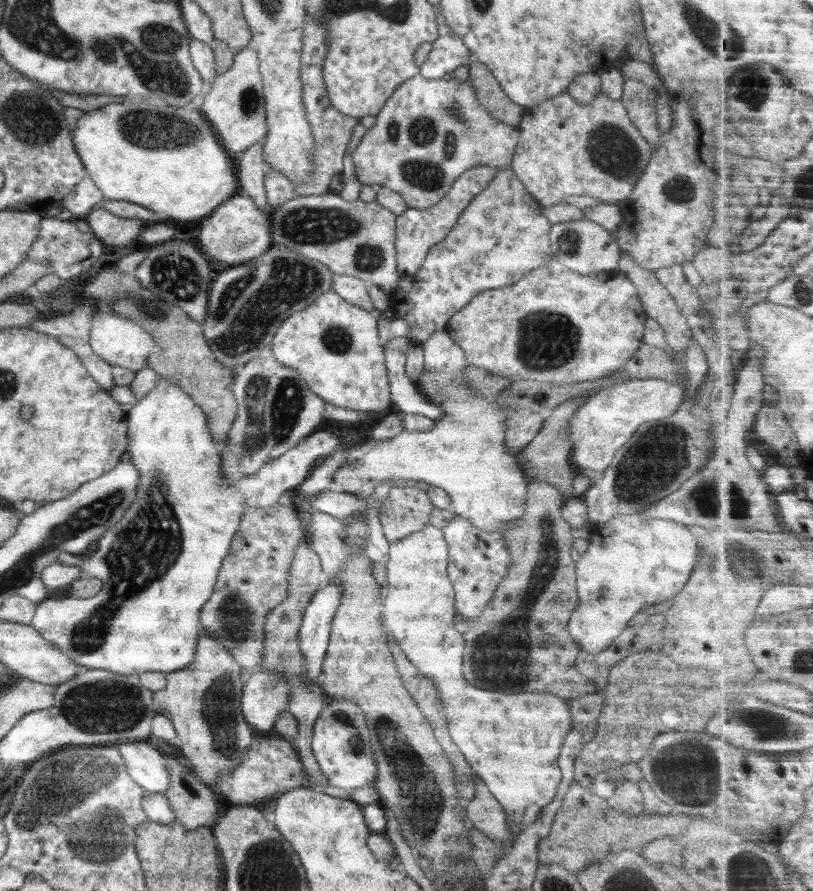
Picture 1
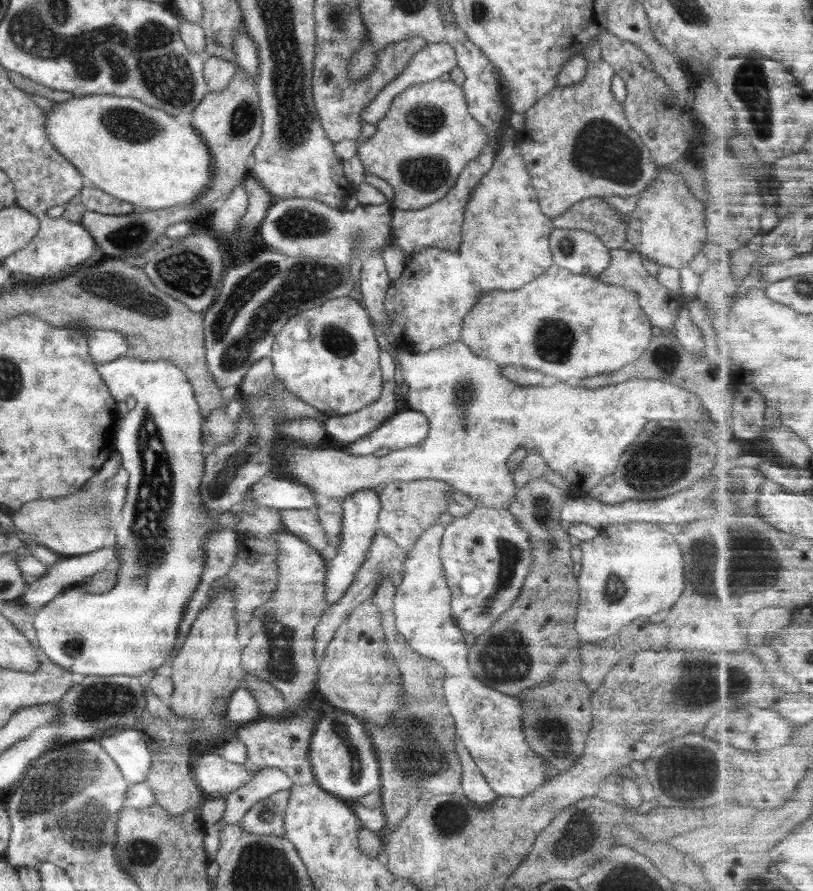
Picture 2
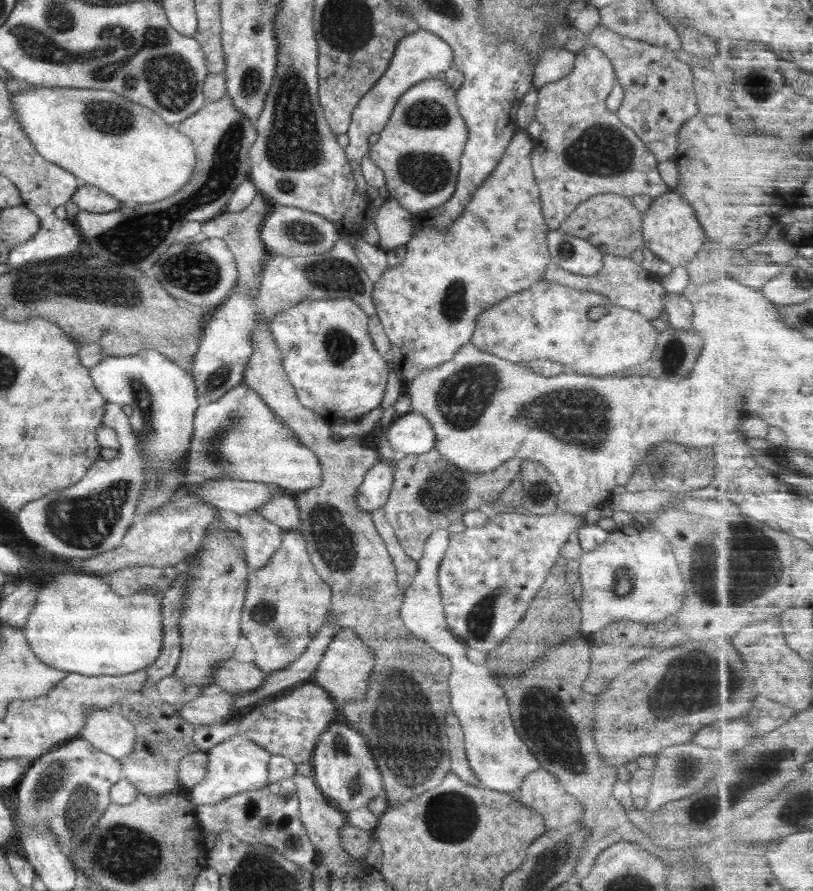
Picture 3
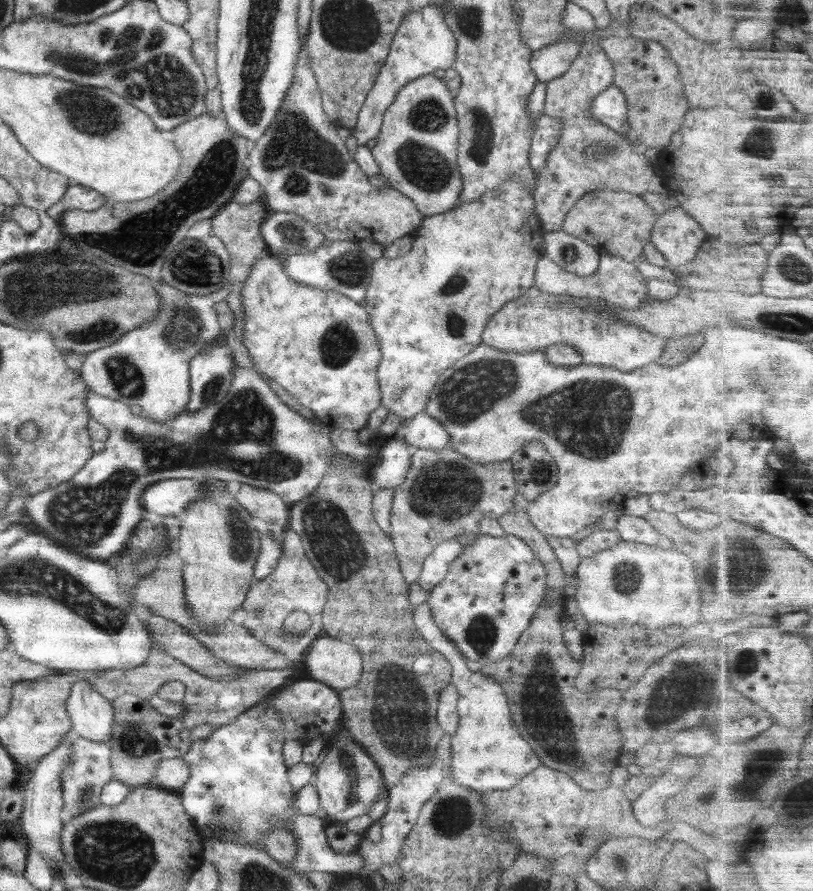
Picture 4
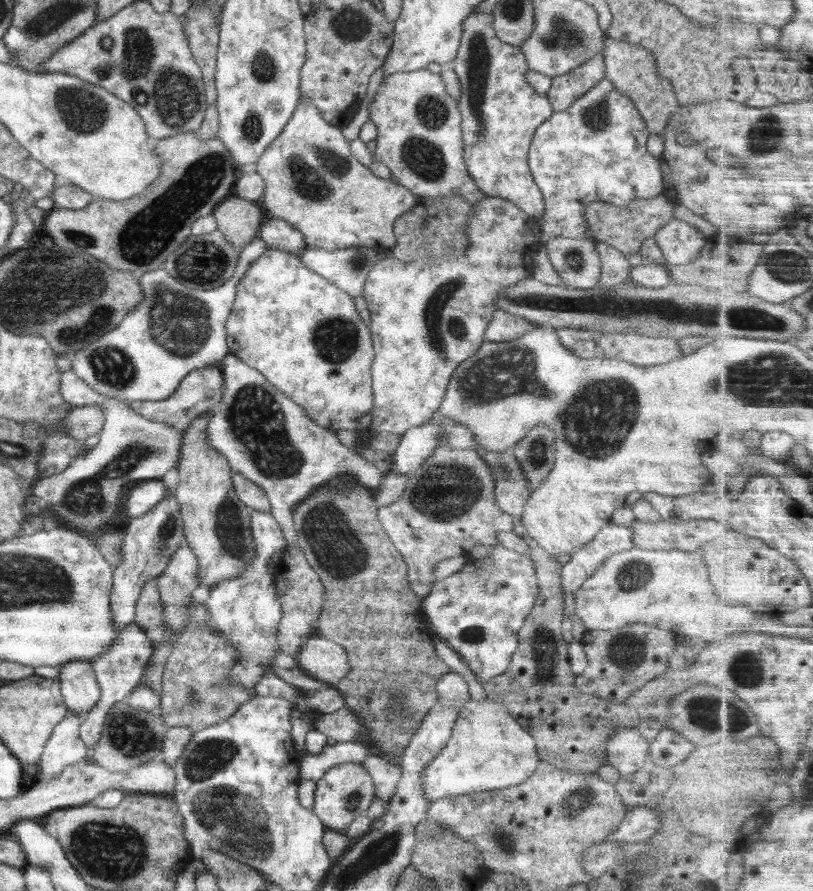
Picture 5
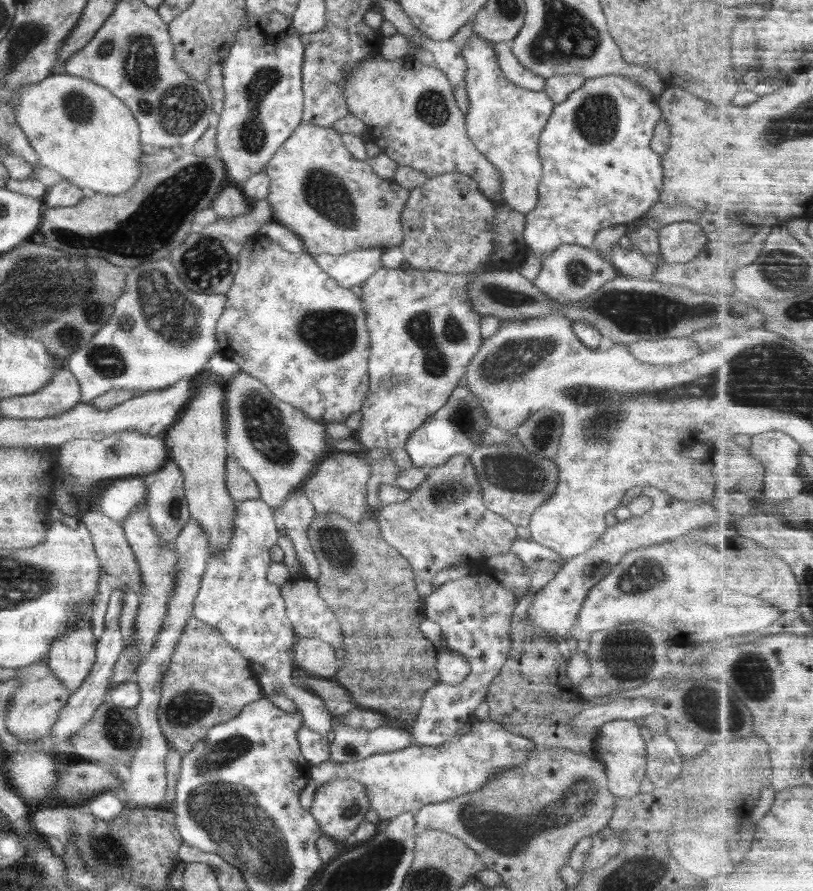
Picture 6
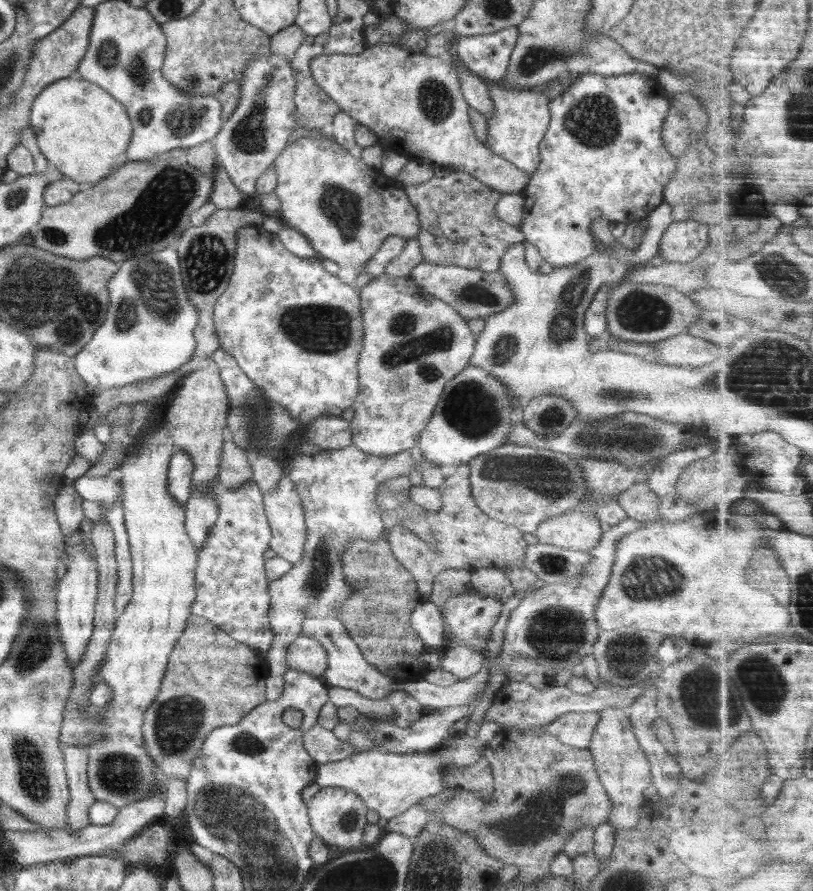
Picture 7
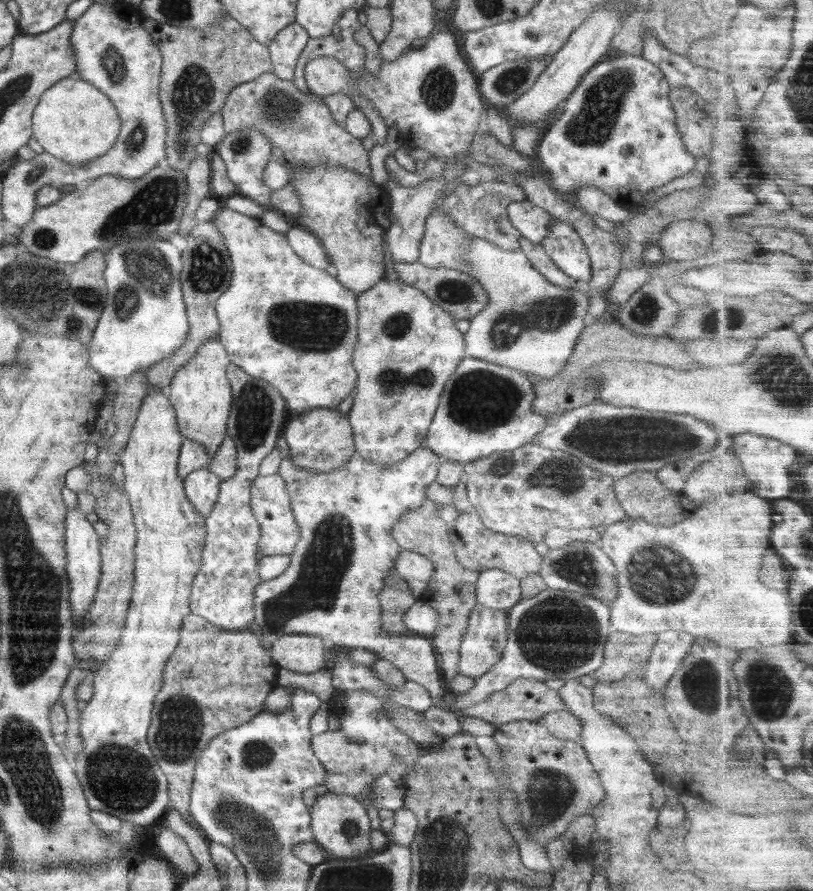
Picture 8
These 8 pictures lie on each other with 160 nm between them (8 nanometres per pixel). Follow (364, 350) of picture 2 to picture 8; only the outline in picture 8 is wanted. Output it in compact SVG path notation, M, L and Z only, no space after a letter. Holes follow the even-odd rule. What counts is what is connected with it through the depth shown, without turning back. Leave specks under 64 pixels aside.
M222 207L218 209L216 216L213 218L213 223L217 229L222 233L224 242L226 242L226 249L232 258L232 273L231 281L228 288L216 300L216 312L220 323L219 331L216 338L222 343L226 349L230 362L234 362L236 366L240 366L244 372L248 372L254 378L262 378L266 382L272 384L272 388L284 397L287 404L288 412L290 414L301 413L313 408L329 408L336 409L337 406L346 398L356 387L356 374L354 365L352 364L353 350L355 349L358 340L358 309L357 309L357 295L349 288L344 288L340 281L325 270L316 268L310 264L302 261L288 244L288 239L285 233L274 232L268 228L260 218L254 218L240 214L230 208Z

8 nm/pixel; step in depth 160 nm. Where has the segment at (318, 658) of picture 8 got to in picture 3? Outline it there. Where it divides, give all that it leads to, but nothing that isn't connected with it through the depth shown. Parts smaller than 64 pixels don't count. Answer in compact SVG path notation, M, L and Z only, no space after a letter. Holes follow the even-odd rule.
M352 628L341 629L339 636L340 638L334 637L330 646L326 647L324 658L311 678L312 682L321 686L331 696L338 707L349 702L366 700L368 678L374 668L374 652L366 644L362 644L360 638L356 638Z

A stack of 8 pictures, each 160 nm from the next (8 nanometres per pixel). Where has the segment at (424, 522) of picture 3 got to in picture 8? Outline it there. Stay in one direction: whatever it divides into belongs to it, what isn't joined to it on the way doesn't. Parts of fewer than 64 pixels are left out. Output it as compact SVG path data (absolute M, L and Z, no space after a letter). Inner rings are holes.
M461 478L461 481L452 489L454 497L452 506L457 508L459 515L456 522L449 526L449 537L454 547L456 558L463 567L478 572L489 568L499 568L519 579L540 574L543 556L536 551L535 545L531 540L521 536L506 536L486 528L482 524L476 509L468 500L464 478ZM401 550L395 566L399 575L409 584L412 595L420 599L431 579L432 563L423 554Z

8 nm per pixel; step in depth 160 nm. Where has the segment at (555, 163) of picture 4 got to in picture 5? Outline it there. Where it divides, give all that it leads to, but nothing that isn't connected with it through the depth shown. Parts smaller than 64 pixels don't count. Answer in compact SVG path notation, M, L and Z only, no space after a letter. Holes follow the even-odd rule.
M599 52L584 64L563 75L551 77L552 82L545 97L554 112L562 112L576 99L585 95L605 77L604 55Z

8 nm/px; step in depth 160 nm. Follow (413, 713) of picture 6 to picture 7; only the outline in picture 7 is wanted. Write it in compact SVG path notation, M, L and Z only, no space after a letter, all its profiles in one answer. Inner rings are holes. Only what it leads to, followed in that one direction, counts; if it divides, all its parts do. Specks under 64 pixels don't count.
M353 538L345 550L341 556L342 568L354 594L340 606L338 614L342 616L338 619L348 628L350 638L356 640L364 660L385 677L395 681L424 679L429 670L422 665L420 656L426 645L410 623L414 608L422 601L411 572L397 561L387 540ZM354 576L358 578L352 580Z

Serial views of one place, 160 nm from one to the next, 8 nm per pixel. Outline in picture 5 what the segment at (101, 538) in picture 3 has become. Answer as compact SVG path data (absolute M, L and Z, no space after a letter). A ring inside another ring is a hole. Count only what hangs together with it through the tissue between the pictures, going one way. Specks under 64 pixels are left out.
M226 355L219 363L225 390L223 398L214 407L206 429L211 447L226 457L229 467L245 479L257 484L266 493L271 506L271 515L278 521L288 546L297 543L298 537L293 521L294 508L316 488L330 482L338 475L354 475L356 481L373 493L383 485L385 473L381 473L362 455L344 446L338 435L326 427L316 424L307 412L255 368L244 364L237 356ZM70 369L60 373L60 395L77 406L96 405L104 411L105 421L99 441L80 456L75 456L62 473L38 478L32 494L46 500L46 510L60 518L59 526L95 538L108 527L118 527L121 504L125 494L140 481L162 479L181 457L185 430L174 430L174 425L153 421L138 414L127 403L114 401L96 393Z

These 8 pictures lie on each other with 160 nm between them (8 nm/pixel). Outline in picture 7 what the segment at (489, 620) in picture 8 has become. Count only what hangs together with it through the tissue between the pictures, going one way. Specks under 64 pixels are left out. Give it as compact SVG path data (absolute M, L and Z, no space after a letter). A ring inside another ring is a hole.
M458 645L441 650L438 668L453 673L459 680L470 678L478 674L482 669L482 664L486 662L486 655L478 651L468 645Z

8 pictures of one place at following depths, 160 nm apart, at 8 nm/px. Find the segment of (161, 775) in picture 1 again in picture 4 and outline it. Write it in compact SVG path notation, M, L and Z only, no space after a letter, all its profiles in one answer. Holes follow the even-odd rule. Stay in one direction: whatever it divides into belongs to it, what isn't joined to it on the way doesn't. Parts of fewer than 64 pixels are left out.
M76 681L66 701L72 730L80 738L107 743L114 730L114 707L88 681Z

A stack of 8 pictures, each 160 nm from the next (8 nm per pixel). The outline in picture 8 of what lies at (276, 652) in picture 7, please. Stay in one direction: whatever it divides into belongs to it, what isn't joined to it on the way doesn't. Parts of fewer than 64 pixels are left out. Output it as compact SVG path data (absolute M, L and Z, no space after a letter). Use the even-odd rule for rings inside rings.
M426 444L388 468L372 464L355 452L346 464L332 472L311 472L307 468L296 466L289 456L284 455L277 473L285 480L294 520L300 529L300 540L290 555L291 561L287 569L276 578L264 580L255 586L254 616L264 636L271 640L287 635L316 636L325 642L327 648L338 644L373 652L379 659L388 660L400 670L405 680L421 684L428 691L434 707L450 710L442 705L445 680L436 661L431 639L415 634L388 634L380 624L381 610L378 602L383 580L388 570L395 566L394 562L401 553L400 545L391 533L393 526L407 510L420 508L426 497L427 485L436 480L441 461L441 456Z

